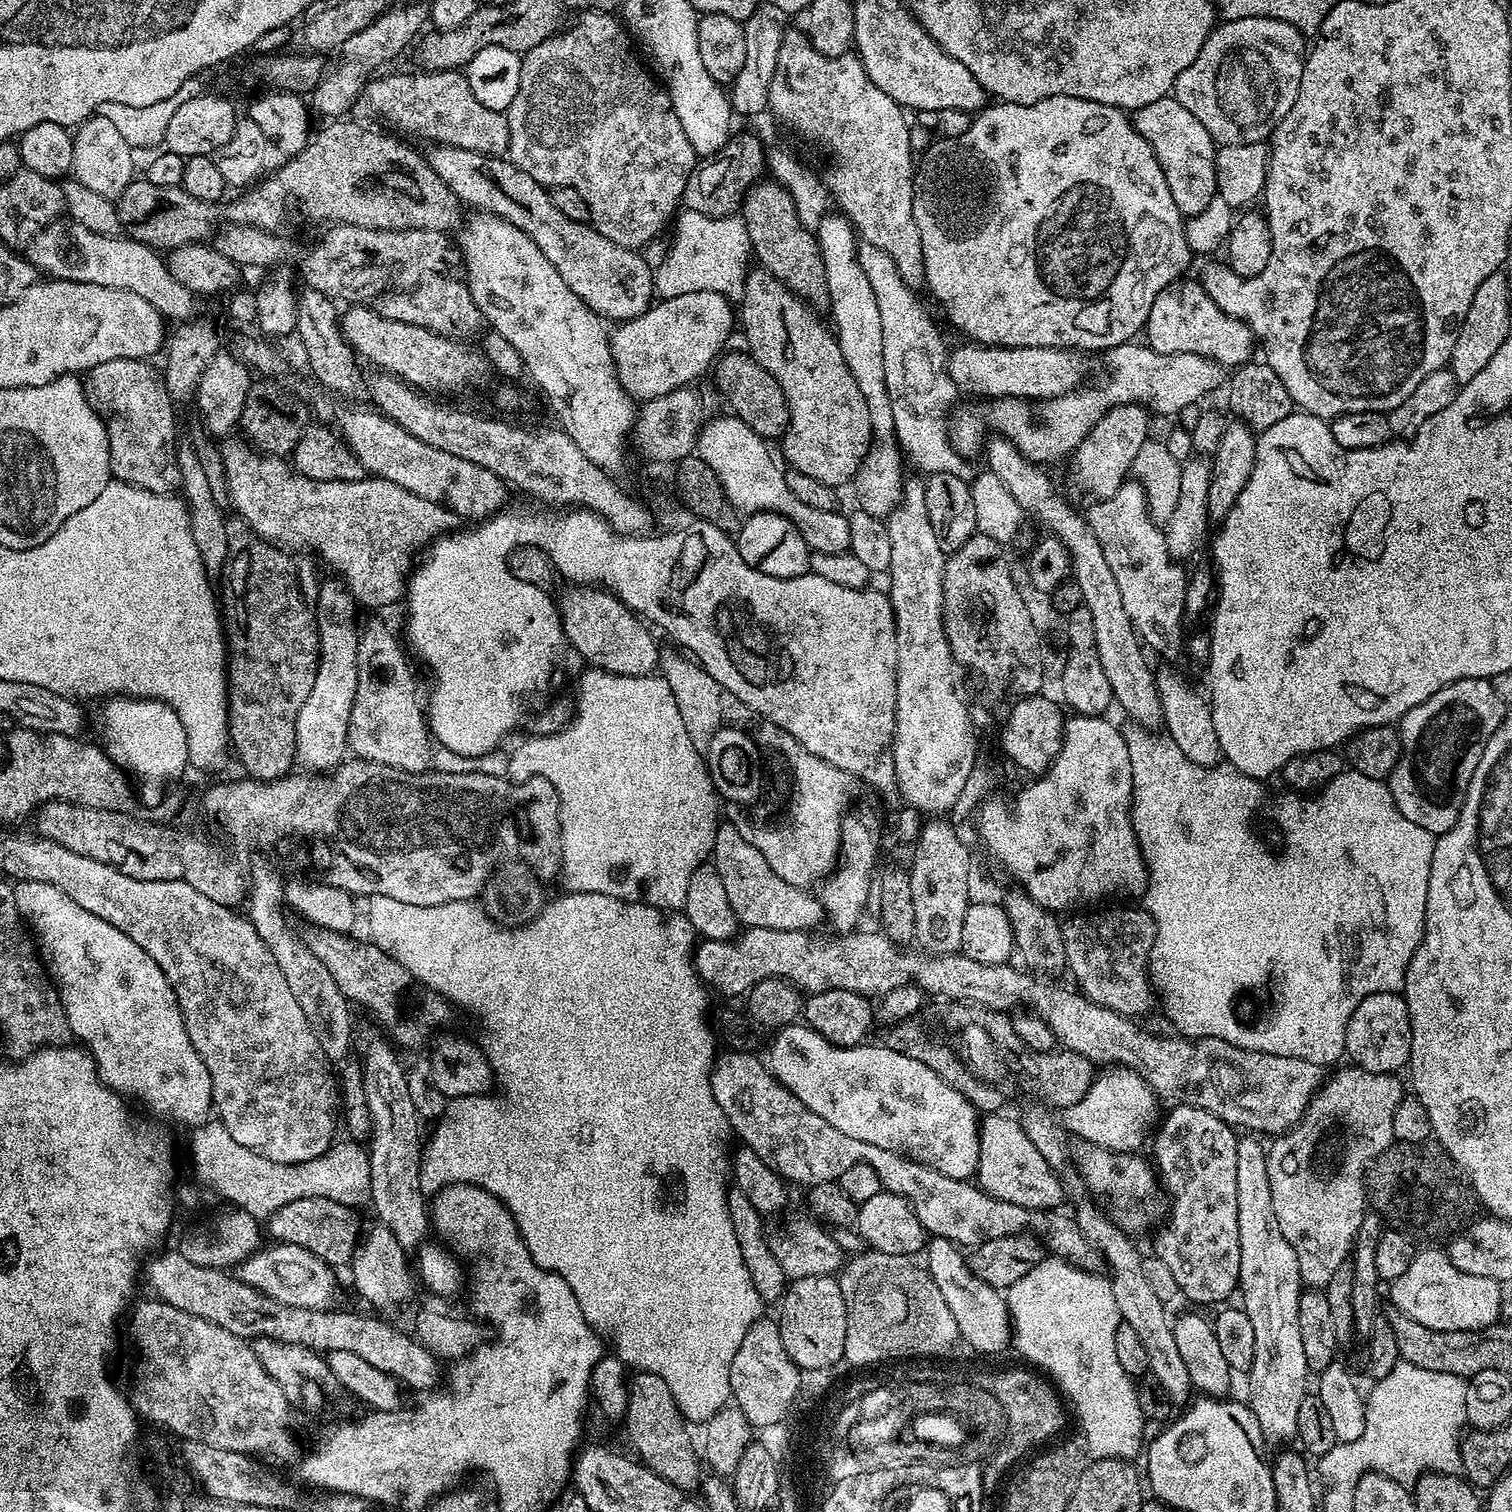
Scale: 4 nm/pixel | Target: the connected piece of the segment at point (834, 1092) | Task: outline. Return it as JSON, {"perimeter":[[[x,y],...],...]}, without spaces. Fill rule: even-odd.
{"perimeter":[[[803,1022],[783,1025],[773,1036],[776,1037],[772,1040],[772,1064],[770,1060],[772,1075],[784,1087],[791,1090],[811,1112],[826,1118],[826,1122],[830,1122],[830,1126],[835,1126],[837,1130],[842,1130],[842,1134],[848,1135],[849,1138],[858,1138],[858,1142],[870,1142],[870,1146],[882,1146],[882,1150],[901,1152],[914,1162],[930,1166],[950,1178],[967,1181],[973,1179],[976,1167],[978,1166],[978,1158],[980,1157],[980,1120],[978,1119],[978,1109],[976,1105],[970,1103],[958,1090],[954,1090],[954,1086],[950,1086],[942,1078],[938,1078],[938,1074],[934,1074],[934,1070],[930,1070],[930,1066],[922,1066],[922,1062],[918,1062],[918,1058],[910,1058],[898,1050],[881,1046],[879,1043],[876,1045],[871,1044],[871,1042],[865,1042],[863,1044],[855,1044],[849,1048],[831,1044],[826,1038],[822,1038],[822,1034],[818,1034],[811,1026]]]}

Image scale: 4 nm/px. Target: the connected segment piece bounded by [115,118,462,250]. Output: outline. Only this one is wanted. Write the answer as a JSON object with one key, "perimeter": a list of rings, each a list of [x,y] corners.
{"perimeter":[[[336,118],[328,124],[320,133],[313,135],[308,141],[308,145],[302,149],[302,151],[295,153],[291,158],[285,159],[283,163],[279,165],[276,171],[271,174],[265,175],[263,179],[259,181],[254,187],[251,187],[248,191],[240,196],[237,200],[229,199],[227,203],[223,205],[224,209],[219,212],[219,207],[216,204],[207,204],[202,202],[198,198],[190,198],[190,194],[186,194],[186,190],[183,186],[179,188],[166,188],[164,186],[154,186],[154,182],[150,182],[146,178],[136,178],[130,186],[126,186],[126,190],[115,201],[116,213],[120,219],[123,231],[127,233],[133,240],[141,240],[143,244],[147,244],[149,248],[155,248],[157,250],[171,250],[173,248],[181,248],[187,244],[199,244],[207,241],[208,235],[216,228],[216,223],[219,222],[220,216],[224,220],[229,220],[232,226],[239,227],[256,227],[262,231],[273,232],[283,229],[280,228],[284,224],[284,219],[288,216],[288,207],[291,204],[300,204],[300,212],[308,220],[328,220],[333,225],[337,224],[349,224],[350,226],[370,227],[377,228],[380,231],[402,231],[402,230],[424,230],[424,231],[438,231],[442,233],[452,234],[461,227],[462,216],[460,220],[460,208],[462,209],[462,201],[458,199],[455,194],[450,190],[450,186],[446,186],[446,182],[442,182],[442,178],[438,178],[438,174],[428,165],[427,159],[423,155],[420,156],[414,149],[410,148],[406,144],[402,144],[398,140],[394,140],[390,136],[383,136],[380,132],[375,132],[372,128],[363,128],[360,124],[355,124],[354,121],[348,120],[349,118]]]}

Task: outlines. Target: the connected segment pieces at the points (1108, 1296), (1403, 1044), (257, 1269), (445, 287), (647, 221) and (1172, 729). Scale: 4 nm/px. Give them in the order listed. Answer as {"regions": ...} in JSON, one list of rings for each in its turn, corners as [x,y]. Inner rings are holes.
{"regions":[[[[1045,1256],[1039,1262],[1027,1271],[1018,1281],[1014,1282],[1010,1288],[1006,1290],[1005,1299],[1008,1301],[1008,1312],[1011,1323],[1013,1325],[1013,1347],[1017,1348],[1021,1356],[1026,1358],[1033,1367],[1040,1366],[1040,1369],[1056,1386],[1057,1389],[1063,1394],[1069,1397],[1071,1407],[1078,1416],[1078,1426],[1081,1433],[1085,1436],[1086,1447],[1089,1455],[1093,1459],[1133,1459],[1137,1454],[1139,1448],[1144,1444],[1144,1427],[1146,1427],[1146,1421],[1143,1414],[1141,1414],[1141,1407],[1138,1406],[1138,1398],[1136,1392],[1136,1385],[1133,1377],[1130,1377],[1123,1370],[1122,1366],[1118,1363],[1118,1354],[1114,1351],[1114,1335],[1118,1326],[1122,1323],[1120,1319],[1120,1311],[1118,1310],[1118,1304],[1114,1300],[1113,1288],[1111,1281],[1108,1281],[1096,1274],[1092,1274],[1087,1269],[1073,1264],[1071,1261],[1066,1261],[1058,1256]]],[[[1394,992],[1370,994],[1358,1002],[1350,1022],[1346,1026],[1344,1050],[1355,1067],[1364,1068],[1367,1072],[1399,1073],[1407,1065],[1412,1049],[1412,1031],[1410,1014],[1403,995]]],[[[272,1242],[269,1245],[269,1248],[267,1246],[257,1248],[239,1263],[240,1281],[286,1305],[327,1309],[331,1305],[328,1303],[336,1296],[337,1269],[322,1258],[318,1258],[318,1254],[302,1246],[279,1242]]],[[[452,274],[440,275],[432,277],[431,284],[423,283],[412,292],[386,291],[375,298],[375,310],[382,318],[422,326],[437,334],[460,334],[456,332],[476,328],[482,324],[480,311],[472,300],[467,283],[463,279],[455,280],[456,278]]],[[[584,10],[577,16],[580,17],[577,18],[573,28],[565,27],[546,42],[542,42],[531,48],[530,51],[523,53],[522,78],[518,82],[518,94],[514,94],[514,102],[510,102],[506,113],[510,126],[510,142],[506,156],[517,168],[530,174],[530,178],[534,178],[549,190],[553,188],[578,190],[578,194],[582,194],[588,207],[590,223],[593,228],[597,228],[603,236],[610,238],[610,242],[618,242],[618,246],[640,250],[643,249],[643,244],[650,243],[663,230],[664,223],[668,219],[669,223],[677,215],[684,198],[686,182],[692,177],[692,173],[697,167],[698,157],[696,151],[690,146],[690,138],[686,138],[686,134],[682,131],[682,122],[678,120],[678,114],[674,114],[674,106],[670,102],[667,92],[654,79],[653,73],[649,69],[648,73],[636,61],[636,56],[632,53],[633,41],[623,23],[617,17],[615,20],[615,15],[612,12]]],[[[1169,663],[1156,664],[1153,667],[1154,684],[1163,710],[1163,727],[1186,758],[1196,765],[1215,767],[1221,759],[1220,743],[1217,730],[1214,728],[1211,705],[1194,690],[1192,690],[1170,666]]]]}

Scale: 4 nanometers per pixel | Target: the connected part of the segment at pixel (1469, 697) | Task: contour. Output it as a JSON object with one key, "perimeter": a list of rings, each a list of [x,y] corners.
{"perimeter":[[[1459,680],[1438,690],[1438,694],[1426,698],[1426,702],[1414,706],[1414,710],[1400,719],[1400,761],[1388,775],[1386,783],[1405,818],[1410,818],[1410,822],[1433,834],[1448,832],[1454,822],[1458,822],[1470,778],[1474,778],[1474,770],[1478,770],[1478,758],[1482,758],[1482,750],[1486,750],[1490,734],[1494,734],[1494,730],[1498,730],[1504,721],[1505,711],[1504,700],[1498,698],[1491,680]]]}

